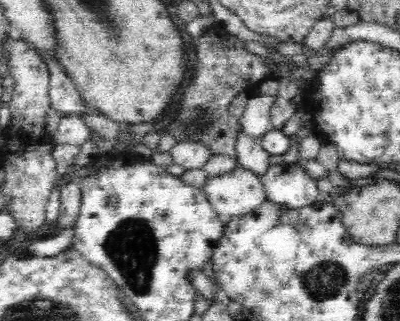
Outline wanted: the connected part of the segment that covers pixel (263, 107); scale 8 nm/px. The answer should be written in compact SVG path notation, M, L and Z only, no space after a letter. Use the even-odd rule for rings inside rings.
M258 95L245 98L246 109L239 118L240 125L247 133L261 137L263 133L273 129L270 122L270 113L277 96Z

